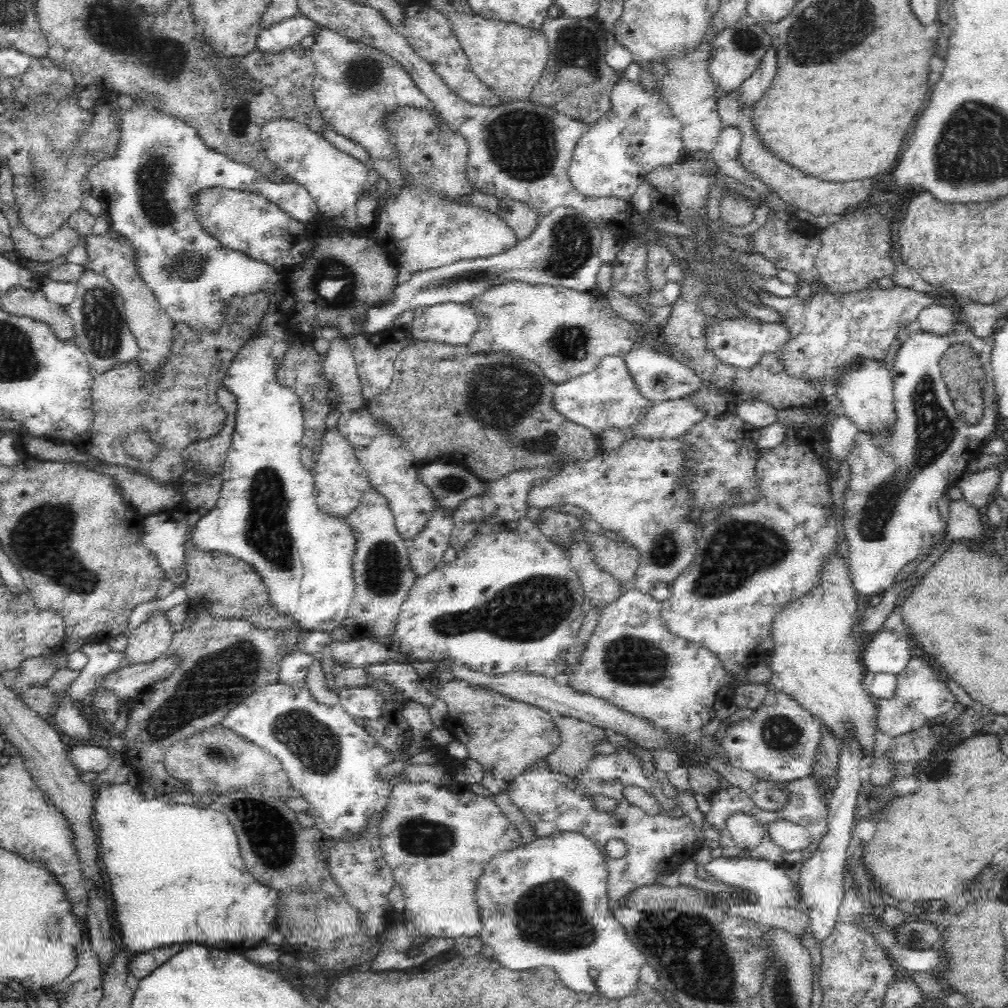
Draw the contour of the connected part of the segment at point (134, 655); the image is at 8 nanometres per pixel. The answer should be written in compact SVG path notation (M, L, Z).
M162 611L150 614L145 622L129 630L124 652L127 664L148 664L164 656L175 629L164 614Z

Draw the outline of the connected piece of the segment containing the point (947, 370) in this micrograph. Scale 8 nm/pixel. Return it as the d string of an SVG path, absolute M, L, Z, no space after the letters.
M967 343L953 345L940 360L940 372L948 389L948 394L960 420L968 426L976 426L984 418L984 390L989 386L983 364L979 356Z

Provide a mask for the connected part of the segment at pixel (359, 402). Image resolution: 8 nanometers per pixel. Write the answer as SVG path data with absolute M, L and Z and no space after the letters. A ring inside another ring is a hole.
M345 338L331 343L324 354L323 375L333 385L335 390L335 407L342 411L356 412L358 408L365 408L367 400L360 384L360 375L348 343Z

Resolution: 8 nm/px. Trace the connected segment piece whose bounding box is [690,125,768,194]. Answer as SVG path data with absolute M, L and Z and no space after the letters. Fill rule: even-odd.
M738 125L723 126L718 133L716 146L710 152L694 152L690 155L698 157L698 159L714 157L723 174L733 176L746 186L752 187L759 194L762 192L766 194L768 186L754 172L750 170L746 172L742 162L736 160L742 136L744 133L738 128Z

